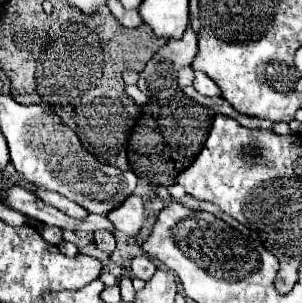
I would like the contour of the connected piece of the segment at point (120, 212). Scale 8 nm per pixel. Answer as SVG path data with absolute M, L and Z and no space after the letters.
M129 195L129 199L125 199L125 203L121 203L119 207L115 207L113 211L107 213L107 219L115 225L117 231L127 233L127 235L137 235L147 221L141 197Z

